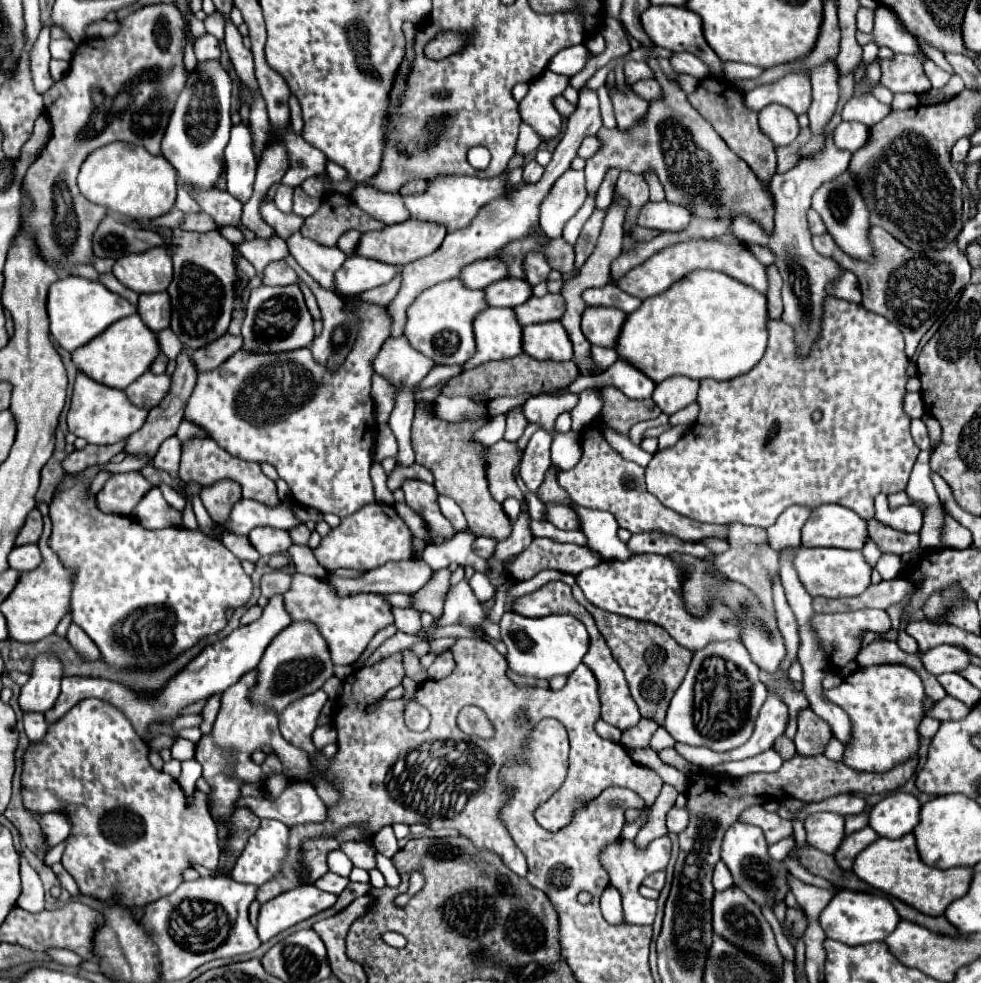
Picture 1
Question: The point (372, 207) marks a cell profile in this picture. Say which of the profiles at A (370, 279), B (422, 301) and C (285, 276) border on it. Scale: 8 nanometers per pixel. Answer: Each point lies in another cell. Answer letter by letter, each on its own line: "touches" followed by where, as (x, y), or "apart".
A: apart
B: apart
C: apart

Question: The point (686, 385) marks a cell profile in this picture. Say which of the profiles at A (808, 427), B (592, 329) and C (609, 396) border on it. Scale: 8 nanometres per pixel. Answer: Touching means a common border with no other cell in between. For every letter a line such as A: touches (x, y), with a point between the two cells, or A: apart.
A: touches (697, 391)
B: apart
C: touches (656, 405)

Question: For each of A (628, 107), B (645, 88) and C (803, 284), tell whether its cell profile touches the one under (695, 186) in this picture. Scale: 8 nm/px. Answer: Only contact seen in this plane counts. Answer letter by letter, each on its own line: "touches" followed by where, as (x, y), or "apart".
A: touches (646, 113)
B: touches (662, 91)
C: touches (757, 223)

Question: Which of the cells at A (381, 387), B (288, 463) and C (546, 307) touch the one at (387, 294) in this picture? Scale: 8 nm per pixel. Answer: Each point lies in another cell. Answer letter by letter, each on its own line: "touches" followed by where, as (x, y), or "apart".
A: apart
B: touches (371, 302)
C: apart

